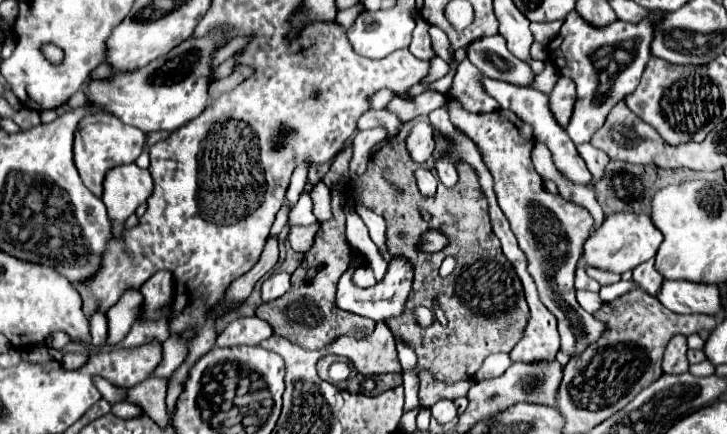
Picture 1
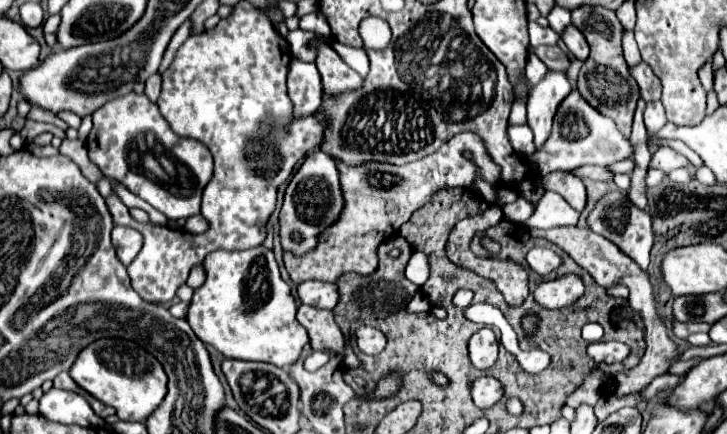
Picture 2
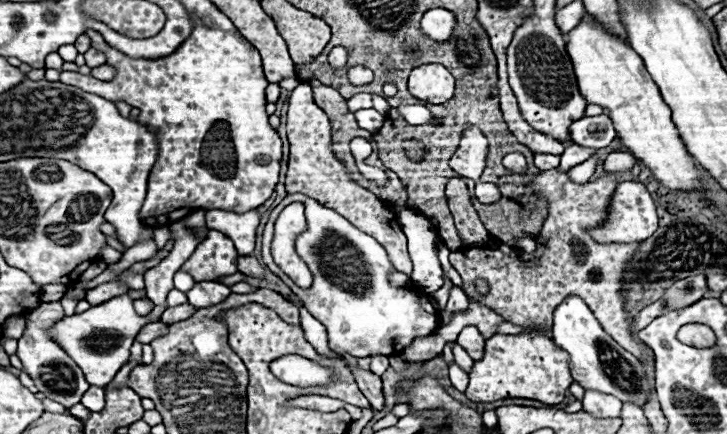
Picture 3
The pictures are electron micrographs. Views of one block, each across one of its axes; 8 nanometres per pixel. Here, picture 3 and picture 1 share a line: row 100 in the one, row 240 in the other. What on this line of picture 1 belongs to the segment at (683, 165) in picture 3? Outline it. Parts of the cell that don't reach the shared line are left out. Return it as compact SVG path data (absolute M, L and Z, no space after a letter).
M624 212L612 214L604 220L602 228L598 228L598 232L594 232L586 240L584 260L586 260L586 264L596 266L600 270L622 274L626 270L634 270L638 264L656 256L658 246L662 244L662 240L664 240L664 236L652 224L650 216L646 216L646 214L624 214Z

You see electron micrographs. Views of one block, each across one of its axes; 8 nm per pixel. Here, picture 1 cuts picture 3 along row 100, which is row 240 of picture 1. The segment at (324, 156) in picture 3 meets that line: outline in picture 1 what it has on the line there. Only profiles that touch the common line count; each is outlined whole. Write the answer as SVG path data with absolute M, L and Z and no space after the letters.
M314 222L310 226L290 226L290 246L294 252L300 252L300 254L306 254L312 244L314 244L314 236L316 232L320 230L320 222Z

